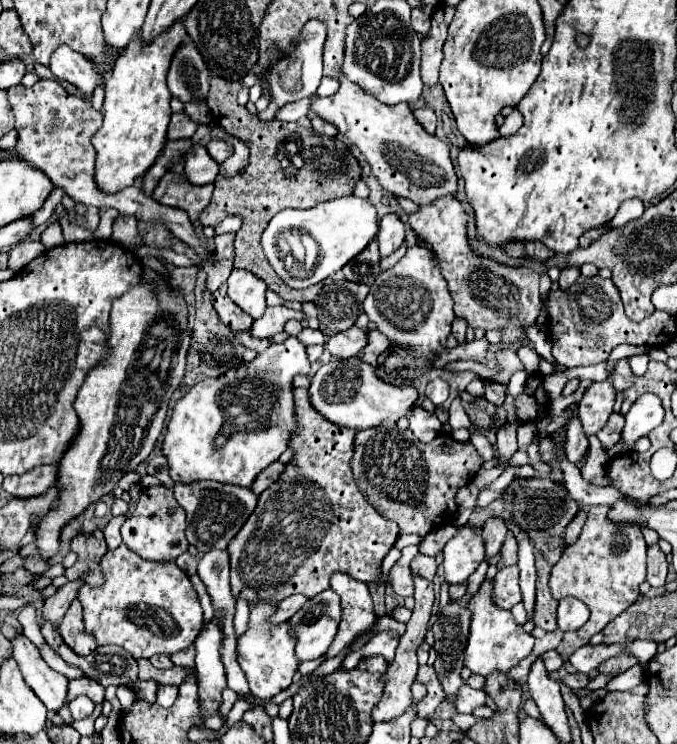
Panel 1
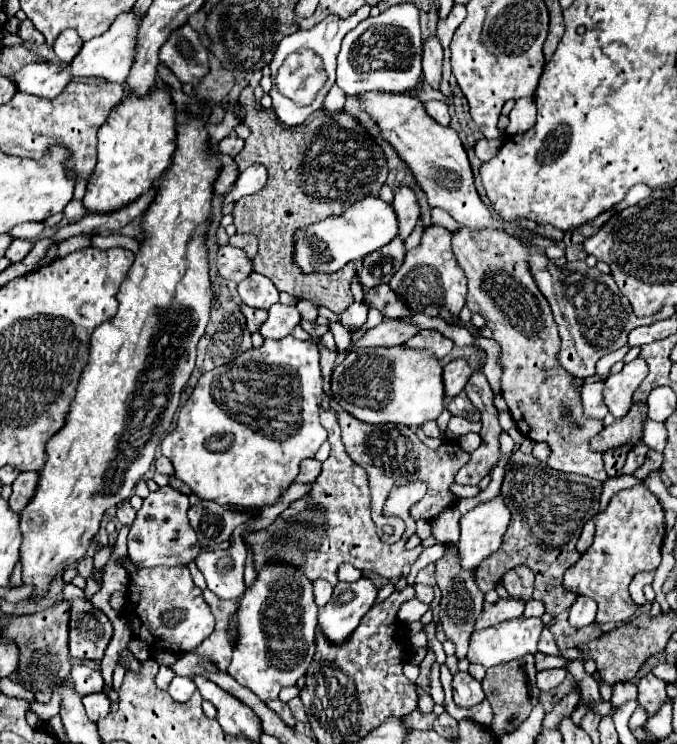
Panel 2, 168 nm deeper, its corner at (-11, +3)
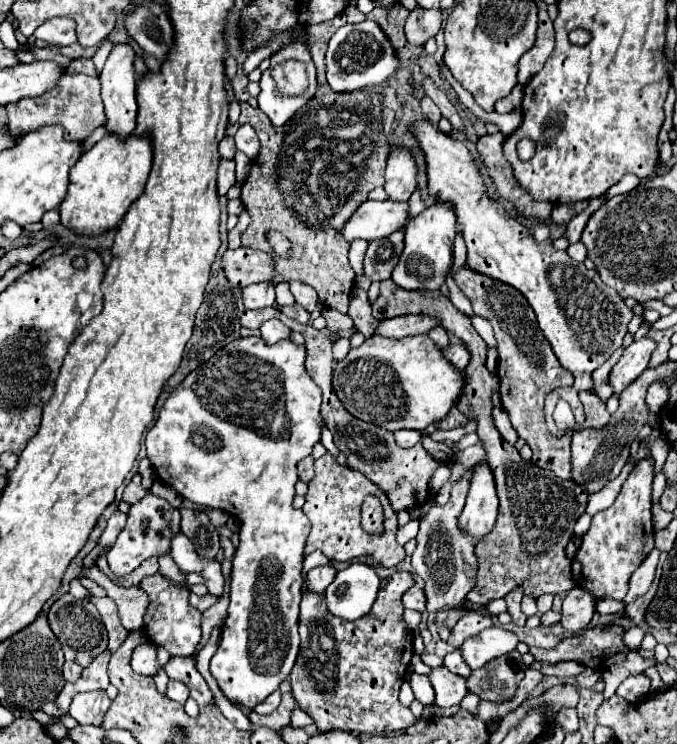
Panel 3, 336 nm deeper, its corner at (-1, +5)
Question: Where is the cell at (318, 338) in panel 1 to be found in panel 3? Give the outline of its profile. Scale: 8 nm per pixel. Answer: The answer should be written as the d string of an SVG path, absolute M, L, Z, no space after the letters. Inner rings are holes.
M292 304L292 306L280 306L280 312L286 314L288 318L300 322L300 324L308 324L308 322L310 322L310 314L308 314L302 306L298 306L298 304Z

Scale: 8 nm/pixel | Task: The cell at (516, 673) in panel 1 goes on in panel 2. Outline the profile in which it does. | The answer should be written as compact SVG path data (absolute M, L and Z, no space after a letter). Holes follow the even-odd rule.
M536 652L536 668L538 670L548 670L548 668L566 668L568 666L568 660L564 658L558 658L558 656L546 656L546 654L540 654Z

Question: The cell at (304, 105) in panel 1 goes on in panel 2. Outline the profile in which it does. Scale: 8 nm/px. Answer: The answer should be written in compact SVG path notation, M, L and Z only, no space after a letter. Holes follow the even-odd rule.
M398 4L376 18L366 18L342 40L338 54L336 84L346 94L362 92L406 92L418 84L422 76L422 42L418 10L414 4Z

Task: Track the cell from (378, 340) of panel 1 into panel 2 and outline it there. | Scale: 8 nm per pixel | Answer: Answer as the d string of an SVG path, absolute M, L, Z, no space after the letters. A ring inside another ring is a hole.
M422 330L416 336L412 336L406 346L410 348L428 348L436 354L436 358L444 358L446 354L450 354L452 350L452 340L448 340L446 336L442 336L438 330Z

